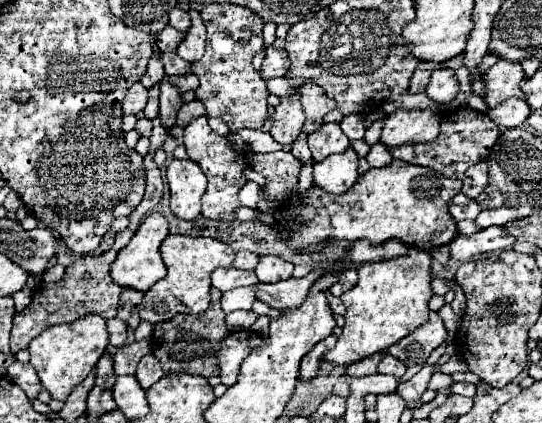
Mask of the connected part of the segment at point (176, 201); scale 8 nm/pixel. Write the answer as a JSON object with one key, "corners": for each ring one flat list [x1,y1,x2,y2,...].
{"corners":[[172,159,166,169,170,187,170,209,180,219,200,215,200,199,206,191,206,175,190,159]]}

